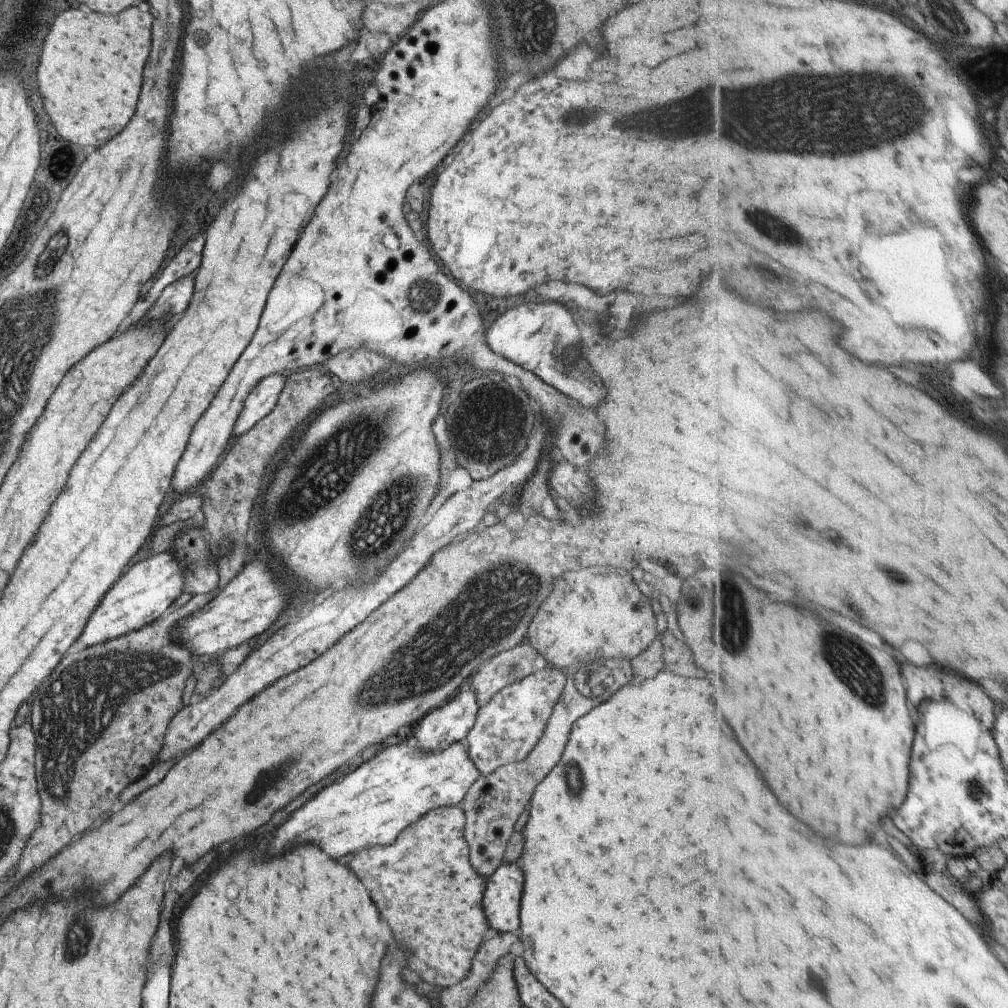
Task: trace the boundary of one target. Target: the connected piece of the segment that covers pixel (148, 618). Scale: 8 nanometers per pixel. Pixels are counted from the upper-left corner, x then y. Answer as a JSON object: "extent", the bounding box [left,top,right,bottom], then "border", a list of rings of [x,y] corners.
{"extent":[76,550,182,648],"border":[[[169,550],[157,556],[143,557],[134,562],[127,572],[118,576],[103,593],[76,640],[85,648],[93,647],[150,625],[168,612],[170,604],[179,596],[182,584],[182,574]]]}

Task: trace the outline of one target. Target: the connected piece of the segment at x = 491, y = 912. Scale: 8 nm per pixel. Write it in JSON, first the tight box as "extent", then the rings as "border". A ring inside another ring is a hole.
{"extent":[480,863,523,932],"border":[[[515,863],[499,864],[487,878],[480,905],[489,931],[517,932],[523,880],[523,874]]]}

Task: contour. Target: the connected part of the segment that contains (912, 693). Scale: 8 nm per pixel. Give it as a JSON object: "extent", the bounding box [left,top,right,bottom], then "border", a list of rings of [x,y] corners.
{"extent":[903,662,995,734],"border":[[[905,662],[903,676],[907,680],[909,700],[913,700],[913,704],[919,704],[921,700],[947,700],[947,702],[955,704],[963,714],[977,718],[977,722],[981,722],[991,734],[995,732],[995,702],[989,698],[989,694],[985,694],[985,690],[979,684],[975,684],[967,678],[961,678],[957,674],[951,674],[943,668],[937,668],[937,666],[929,666],[929,668],[923,666],[921,668],[911,662]]]}

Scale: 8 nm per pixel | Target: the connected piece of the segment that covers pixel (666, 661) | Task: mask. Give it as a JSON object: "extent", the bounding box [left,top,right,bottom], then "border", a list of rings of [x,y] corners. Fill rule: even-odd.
{"extent":[658,629,694,678],"border":[[[667,629],[658,638],[661,644],[662,669],[694,678],[694,660],[685,641],[676,639]]]}

